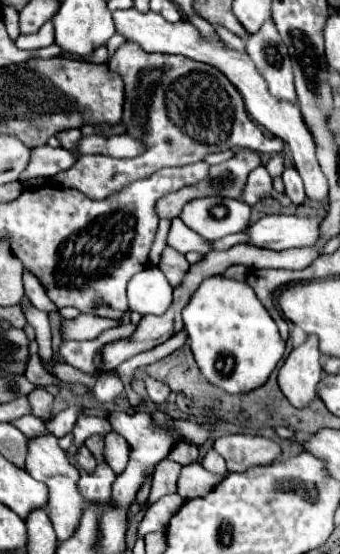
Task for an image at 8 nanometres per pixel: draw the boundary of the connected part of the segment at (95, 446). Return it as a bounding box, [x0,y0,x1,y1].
[85,435,105,463]

